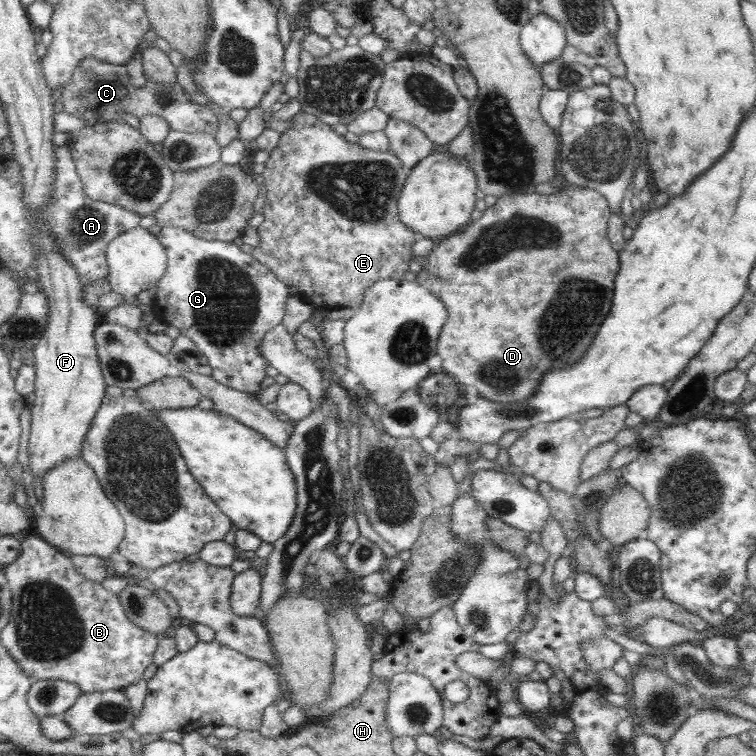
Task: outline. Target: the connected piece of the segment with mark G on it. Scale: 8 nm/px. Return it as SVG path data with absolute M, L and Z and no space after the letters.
M176 226L162 227L158 234L158 238L160 239L161 244L168 250L168 270L164 275L164 278L161 278L161 281L159 281L153 312L168 326L177 328L180 331L180 335L189 338L197 345L199 350L208 358L212 368L212 373L210 375L213 378L216 378L221 384L248 392L250 395L256 395L259 386L261 386L261 382L267 378L267 370L265 370L265 368L270 365L270 362L264 357L264 354L260 353L261 344L263 344L267 334L272 333L273 329L276 329L278 325L284 323L284 316L287 314L288 301L292 295L289 291L290 287L277 278L275 272L273 272L271 268L265 266L265 263L261 263L259 260L255 259L252 253L248 254L247 252L243 252L237 244L219 241L215 238L198 237L197 235L191 234L189 231Z

